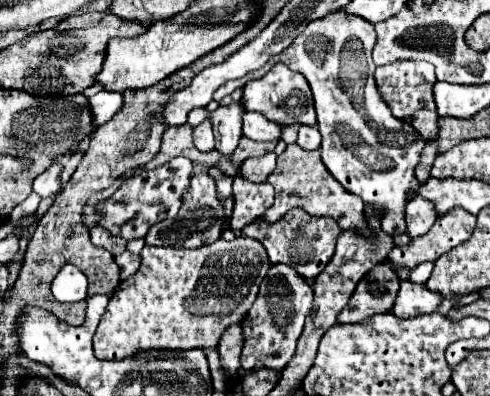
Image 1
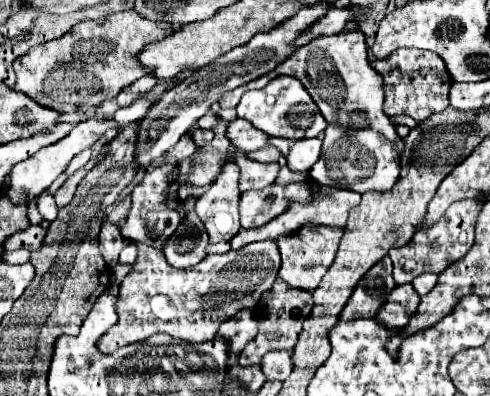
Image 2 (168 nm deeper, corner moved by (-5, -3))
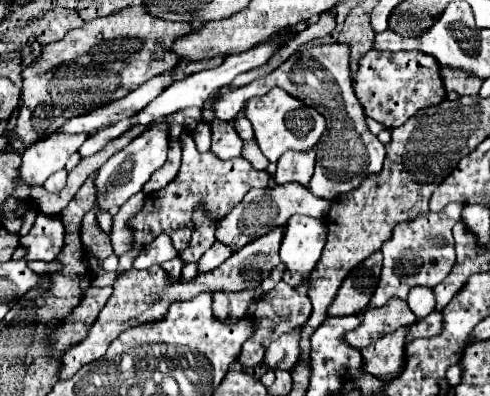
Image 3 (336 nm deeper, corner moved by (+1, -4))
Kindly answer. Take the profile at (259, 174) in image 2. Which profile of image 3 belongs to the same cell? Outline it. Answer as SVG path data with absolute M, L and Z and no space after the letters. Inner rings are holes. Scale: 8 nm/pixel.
M187 131L181 133L181 141L185 145L183 145L183 161L181 161L181 169L179 169L177 177L169 185L165 185L163 189L145 197L143 209L135 217L129 219L129 229L133 229L133 249L119 257L117 271L109 273L105 269L99 269L93 275L95 287L113 285L117 281L117 273L129 271L133 259L145 249L145 245L149 245L161 233L167 233L173 241L173 247L177 251L183 251L191 239L191 231L195 229L195 221L193 221L195 209L201 209L213 221L221 221L223 217L229 215L229 211L237 203L243 201L243 197L247 195L249 189L255 189L255 187L265 189L267 187L267 183L269 183L267 171L253 169L253 165L249 165L249 161L243 161L241 157L221 161L211 151L197 153L197 147Z

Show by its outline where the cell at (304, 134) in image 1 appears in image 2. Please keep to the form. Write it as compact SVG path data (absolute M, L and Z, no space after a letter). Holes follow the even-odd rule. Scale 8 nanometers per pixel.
M321 138L297 140L293 142L291 152L287 156L287 166L295 172L307 172L319 160L319 154L321 154Z

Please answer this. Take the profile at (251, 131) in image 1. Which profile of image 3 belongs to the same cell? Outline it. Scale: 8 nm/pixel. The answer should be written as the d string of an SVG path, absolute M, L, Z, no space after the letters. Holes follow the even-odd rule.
M215 119L211 123L211 131L213 131L211 153L215 153L215 157L227 161L227 159L233 159L233 157L241 155L243 139L235 133L235 129L233 129L231 123Z

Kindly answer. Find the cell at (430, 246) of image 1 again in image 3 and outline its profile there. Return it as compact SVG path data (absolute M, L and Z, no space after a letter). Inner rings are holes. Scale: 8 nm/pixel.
M449 203L443 211L439 213L427 213L419 215L409 221L401 221L393 227L391 239L387 239L381 247L383 253L383 277L377 283L377 289L367 305L367 309L373 307L383 307L389 299L397 297L401 301L407 301L409 289L415 285L423 285L433 289L439 285L455 265L455 241L453 241L453 225L461 217L463 205Z

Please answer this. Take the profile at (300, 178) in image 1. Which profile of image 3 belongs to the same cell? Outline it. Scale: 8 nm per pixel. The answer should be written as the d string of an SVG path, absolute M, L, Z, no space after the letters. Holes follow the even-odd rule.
M215 243L201 259L199 259L199 263L197 263L197 275L201 275L201 273L207 273L207 271L211 271L211 269L217 269L225 259L229 259L231 257L231 249L227 247L227 245L223 245L223 243Z

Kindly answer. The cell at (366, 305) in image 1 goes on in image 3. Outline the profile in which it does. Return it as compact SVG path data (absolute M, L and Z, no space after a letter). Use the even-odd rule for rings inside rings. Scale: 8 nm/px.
M373 253L363 263L359 263L341 283L333 303L327 309L327 315L341 317L341 315L361 313L361 309L367 307L377 287L379 273L381 273L381 261L383 261L383 255Z

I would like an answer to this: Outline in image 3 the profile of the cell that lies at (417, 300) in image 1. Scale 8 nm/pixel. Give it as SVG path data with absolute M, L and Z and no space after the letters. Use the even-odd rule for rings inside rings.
M393 299L385 307L363 311L361 325L349 333L345 333L345 343L353 345L353 349L363 349L371 341L397 331L399 327L415 323L417 317L411 313L405 301Z

